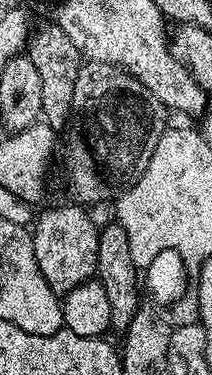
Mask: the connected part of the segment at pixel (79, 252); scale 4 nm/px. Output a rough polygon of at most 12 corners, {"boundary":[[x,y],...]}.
{"boundary":[[85,206],[32,227],[36,265],[64,297],[95,278],[99,224]]}

